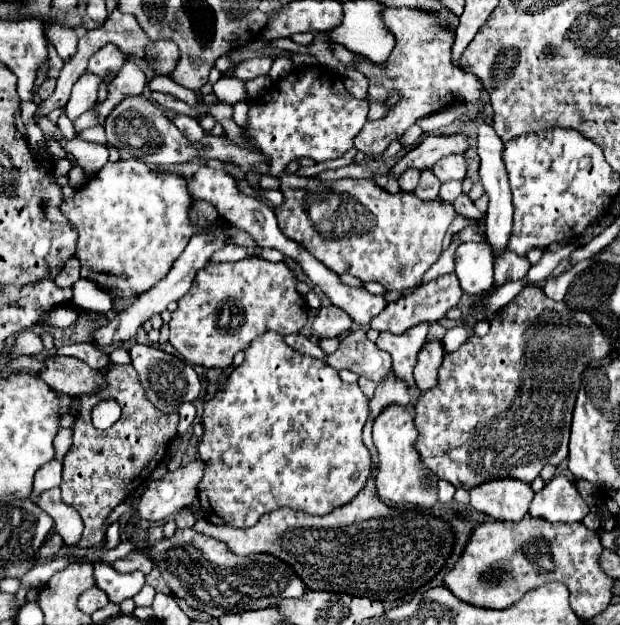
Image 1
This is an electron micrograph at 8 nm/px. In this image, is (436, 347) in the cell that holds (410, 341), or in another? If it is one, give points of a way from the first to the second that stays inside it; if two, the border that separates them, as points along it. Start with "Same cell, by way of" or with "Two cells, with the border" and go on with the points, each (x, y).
Two cells, with the border (417, 388), (414, 380), (413, 371), (417, 364), (418, 354), (420, 353), (420, 350), (424, 347), (424, 344), (427, 344), (427, 342)

